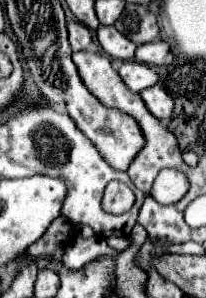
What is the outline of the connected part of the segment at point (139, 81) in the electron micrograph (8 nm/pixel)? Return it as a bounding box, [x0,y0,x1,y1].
[119,61,157,93]

